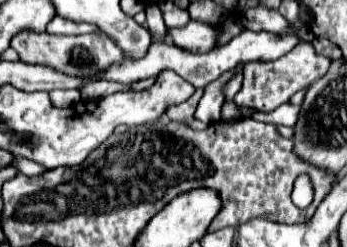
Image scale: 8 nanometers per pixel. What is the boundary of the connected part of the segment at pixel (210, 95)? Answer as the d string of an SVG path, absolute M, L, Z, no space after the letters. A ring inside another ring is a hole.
M233 70L225 72L219 80L211 82L207 88L205 88L205 94L197 106L197 112L195 112L195 118L205 122L205 124L213 124L215 120L221 118L221 106L225 102L223 98L223 92L221 92L221 86L233 76Z

